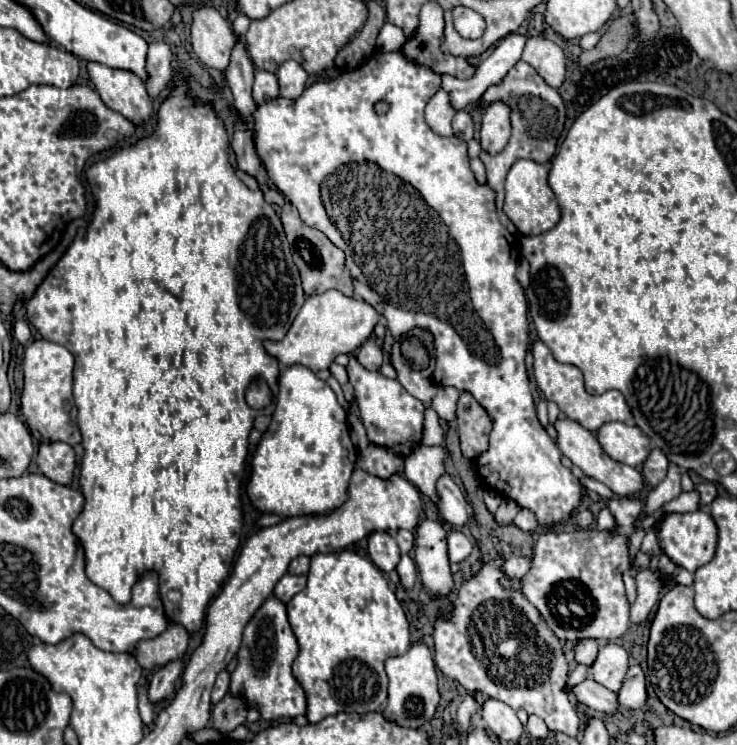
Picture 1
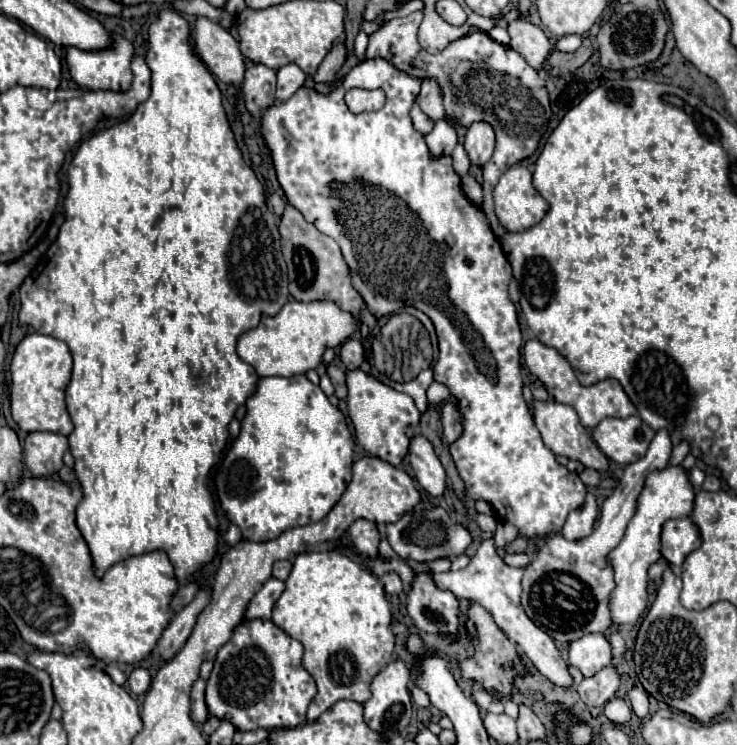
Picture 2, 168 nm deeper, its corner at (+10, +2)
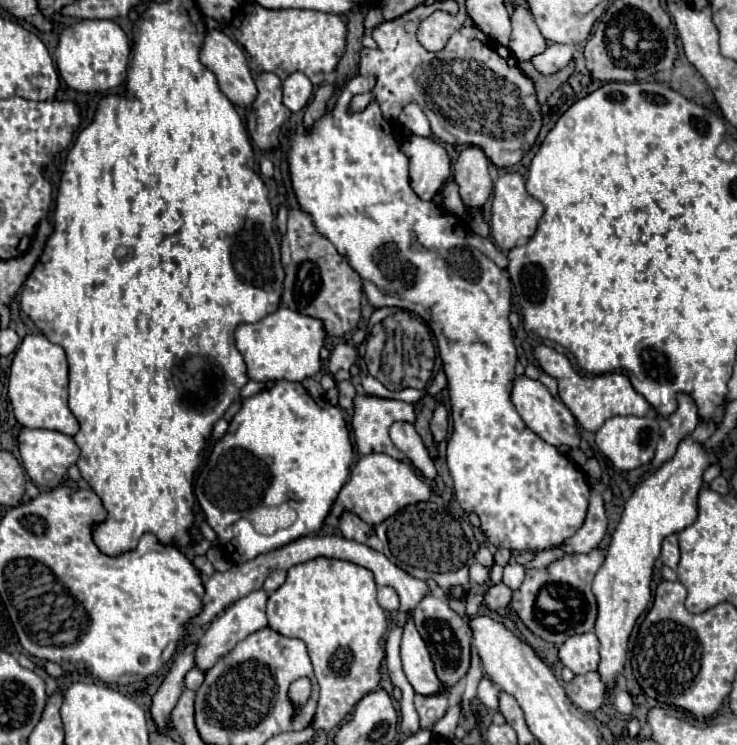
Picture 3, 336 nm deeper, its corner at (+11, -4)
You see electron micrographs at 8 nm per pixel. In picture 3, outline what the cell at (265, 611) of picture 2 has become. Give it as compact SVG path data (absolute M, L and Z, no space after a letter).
M252 591L250 595L238 599L236 603L232 603L220 617L216 617L210 627L206 629L206 633L202 635L202 639L196 643L196 653L194 653L194 659L196 659L196 667L200 671L208 671L210 667L216 665L216 661L226 655L228 651L232 651L232 647L242 641L244 637L248 637L250 633L258 631L258 629L264 629L268 625L266 621L266 601L268 601L268 595L266 591Z

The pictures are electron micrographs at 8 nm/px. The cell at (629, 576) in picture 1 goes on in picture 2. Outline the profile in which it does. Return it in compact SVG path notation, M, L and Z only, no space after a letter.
M683 441L679 443L677 447L673 447L673 453L671 453L671 459L669 459L669 465L681 465L681 461L685 459L685 455L689 453L689 445Z

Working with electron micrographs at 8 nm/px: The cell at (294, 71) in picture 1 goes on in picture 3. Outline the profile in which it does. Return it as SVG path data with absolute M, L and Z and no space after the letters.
M292 73L284 83L284 105L290 109L290 111L300 111L308 105L312 93L314 93L314 87L310 83L310 79L302 73Z

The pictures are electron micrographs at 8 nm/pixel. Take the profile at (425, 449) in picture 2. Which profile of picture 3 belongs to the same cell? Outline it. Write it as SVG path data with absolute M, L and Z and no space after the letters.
M394 423L390 427L390 437L392 437L392 443L402 451L406 453L406 457L412 461L412 465L426 477L426 479L434 479L436 477L436 469L434 469L434 463L420 439L420 435L416 433L414 425L412 423Z

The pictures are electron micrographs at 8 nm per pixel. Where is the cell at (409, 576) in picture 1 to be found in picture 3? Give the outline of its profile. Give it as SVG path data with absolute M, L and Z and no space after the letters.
M380 587L378 589L378 603L380 603L380 607L384 611L390 611L390 613L398 611L398 607L400 607L398 595L396 595L396 591L392 587Z

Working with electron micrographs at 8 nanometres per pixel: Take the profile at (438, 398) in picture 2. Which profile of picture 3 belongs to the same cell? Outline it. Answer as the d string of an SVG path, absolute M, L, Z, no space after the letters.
M440 369L440 371L434 375L434 379L432 379L430 387L428 387L428 393L430 393L430 395L438 395L444 387L446 387L446 375L444 375L444 371Z

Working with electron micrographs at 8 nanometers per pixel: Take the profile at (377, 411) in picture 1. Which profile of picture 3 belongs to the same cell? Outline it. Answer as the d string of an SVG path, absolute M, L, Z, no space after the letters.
M356 395L354 399L354 415L352 415L352 429L354 429L354 439L358 447L358 455L370 455L370 453L386 453L398 461L404 459L404 453L392 443L388 431L394 421L410 421L414 423L414 407L404 401L394 401L394 399L380 399L380 397L370 397L370 395Z

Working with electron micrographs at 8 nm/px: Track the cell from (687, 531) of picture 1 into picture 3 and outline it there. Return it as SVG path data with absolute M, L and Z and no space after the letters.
M670 535L670 537L664 539L660 559L662 559L662 563L668 565L670 569L676 569L678 561L680 561L680 549L678 549L678 537L676 537L676 535Z

